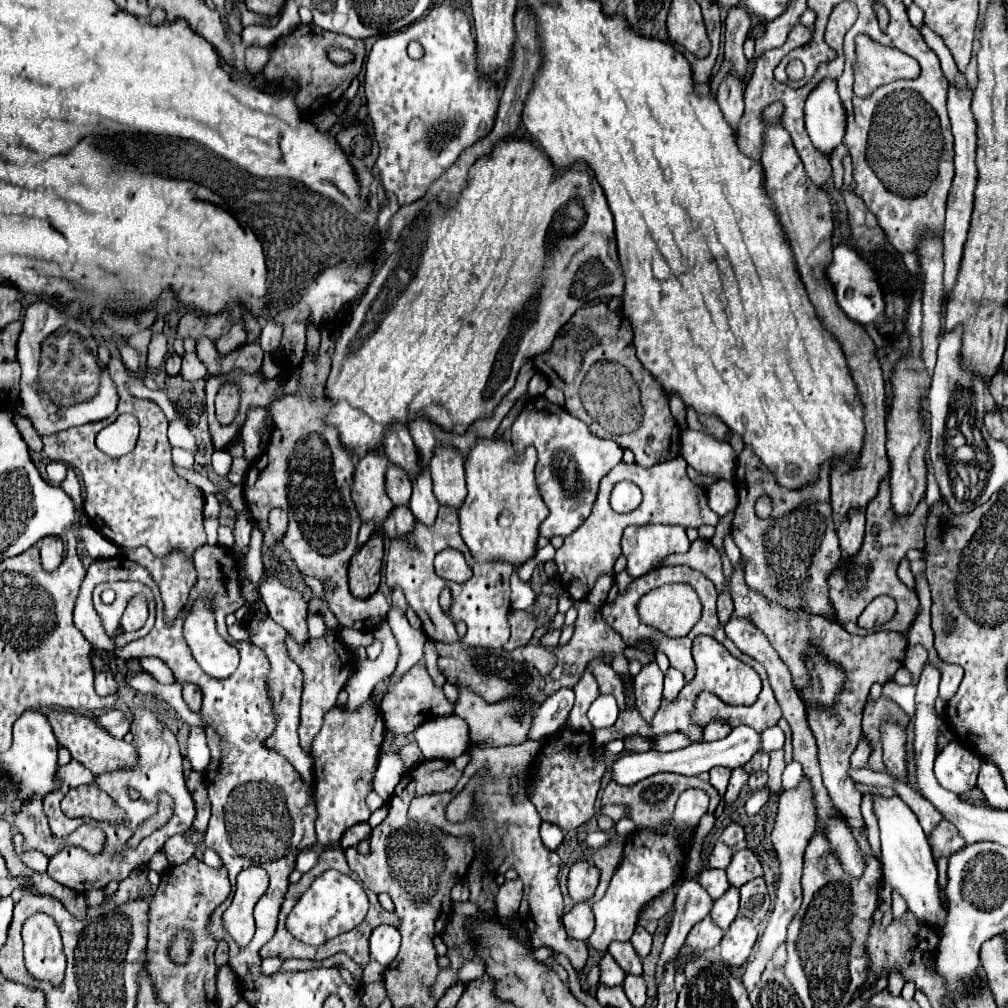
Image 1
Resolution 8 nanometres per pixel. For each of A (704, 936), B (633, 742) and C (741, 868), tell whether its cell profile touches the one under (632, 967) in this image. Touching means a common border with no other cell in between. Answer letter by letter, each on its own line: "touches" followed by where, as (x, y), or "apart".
A: apart
B: apart
C: apart

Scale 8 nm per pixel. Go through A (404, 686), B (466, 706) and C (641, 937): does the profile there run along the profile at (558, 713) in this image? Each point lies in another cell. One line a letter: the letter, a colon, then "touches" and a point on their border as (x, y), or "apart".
A: apart
B: touches (531, 722)
C: apart

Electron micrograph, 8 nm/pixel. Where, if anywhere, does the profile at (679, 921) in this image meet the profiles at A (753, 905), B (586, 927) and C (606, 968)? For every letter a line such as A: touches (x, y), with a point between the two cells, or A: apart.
A: apart
B: apart
C: apart

